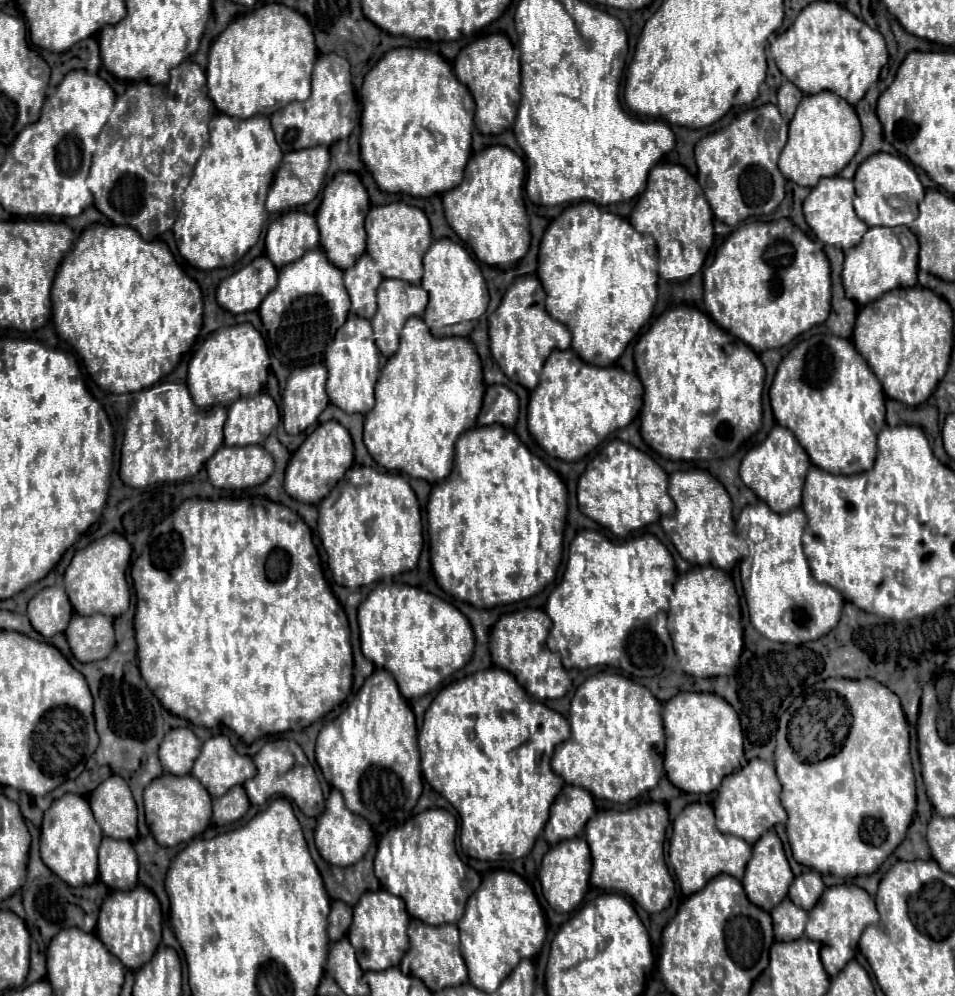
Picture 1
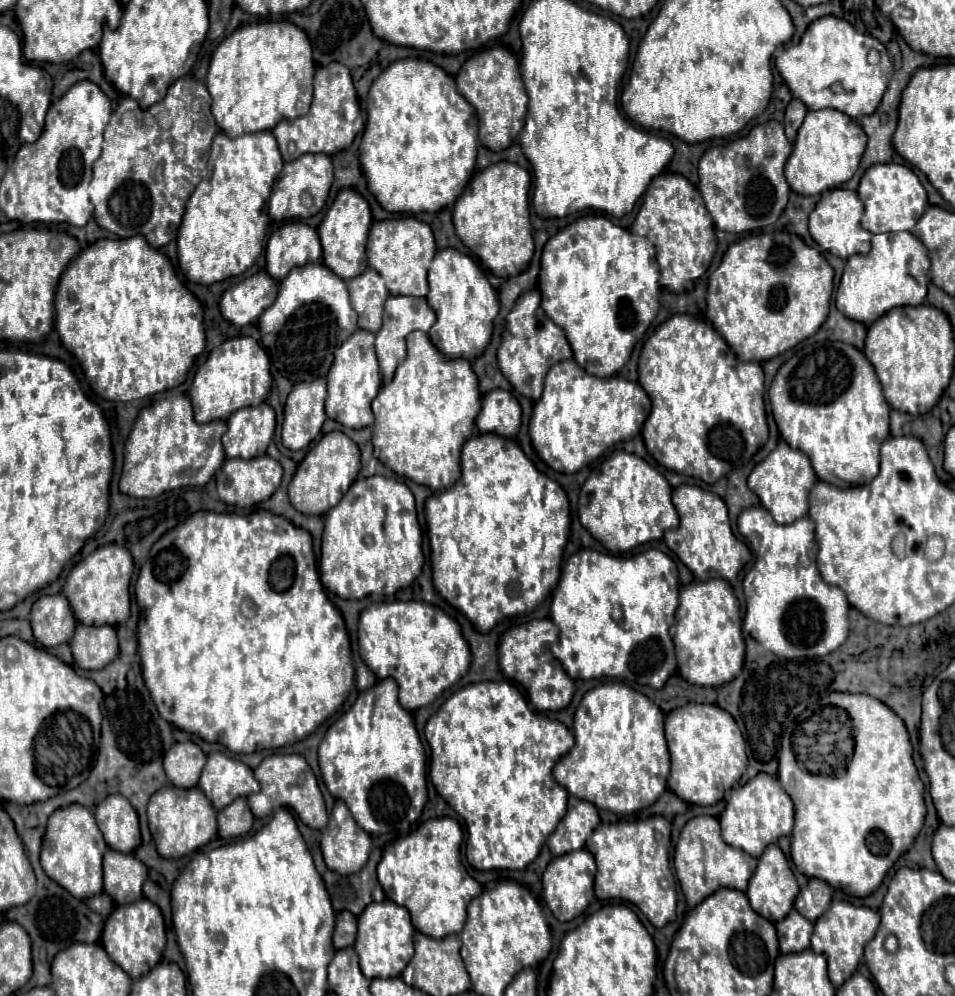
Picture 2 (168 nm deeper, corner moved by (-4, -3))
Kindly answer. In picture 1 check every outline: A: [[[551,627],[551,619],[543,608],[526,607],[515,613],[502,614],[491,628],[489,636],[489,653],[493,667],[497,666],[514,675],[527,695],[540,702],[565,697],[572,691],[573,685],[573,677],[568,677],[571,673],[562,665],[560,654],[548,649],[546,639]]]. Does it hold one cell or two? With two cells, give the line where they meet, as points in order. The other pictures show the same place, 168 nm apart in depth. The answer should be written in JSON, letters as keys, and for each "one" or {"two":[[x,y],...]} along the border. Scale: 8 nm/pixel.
{"A":"one"}

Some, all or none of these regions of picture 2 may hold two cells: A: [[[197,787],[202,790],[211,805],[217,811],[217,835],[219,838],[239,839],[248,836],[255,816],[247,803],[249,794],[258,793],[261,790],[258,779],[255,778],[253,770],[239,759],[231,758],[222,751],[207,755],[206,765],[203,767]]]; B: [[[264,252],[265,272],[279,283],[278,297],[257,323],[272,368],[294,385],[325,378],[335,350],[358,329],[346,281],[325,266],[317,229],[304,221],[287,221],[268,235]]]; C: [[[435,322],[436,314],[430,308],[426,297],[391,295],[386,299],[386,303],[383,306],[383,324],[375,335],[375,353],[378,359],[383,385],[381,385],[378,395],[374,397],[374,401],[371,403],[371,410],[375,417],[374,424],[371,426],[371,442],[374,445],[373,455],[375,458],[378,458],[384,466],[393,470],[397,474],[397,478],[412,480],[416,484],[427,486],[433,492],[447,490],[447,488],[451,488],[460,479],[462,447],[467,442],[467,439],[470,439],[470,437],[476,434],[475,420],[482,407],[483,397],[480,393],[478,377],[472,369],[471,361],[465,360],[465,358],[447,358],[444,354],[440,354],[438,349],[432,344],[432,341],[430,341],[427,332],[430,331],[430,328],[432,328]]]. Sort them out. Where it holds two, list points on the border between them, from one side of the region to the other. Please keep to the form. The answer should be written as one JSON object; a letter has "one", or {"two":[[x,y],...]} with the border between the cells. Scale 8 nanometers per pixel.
{"A":{"two":[[246,798],[237,797],[217,811]]},"B":{"two":[[321,261],[306,262],[301,266],[295,266],[279,283]]},"C":{"two":[[426,333],[416,329],[405,339],[405,357],[394,370],[393,377],[383,383]]}}

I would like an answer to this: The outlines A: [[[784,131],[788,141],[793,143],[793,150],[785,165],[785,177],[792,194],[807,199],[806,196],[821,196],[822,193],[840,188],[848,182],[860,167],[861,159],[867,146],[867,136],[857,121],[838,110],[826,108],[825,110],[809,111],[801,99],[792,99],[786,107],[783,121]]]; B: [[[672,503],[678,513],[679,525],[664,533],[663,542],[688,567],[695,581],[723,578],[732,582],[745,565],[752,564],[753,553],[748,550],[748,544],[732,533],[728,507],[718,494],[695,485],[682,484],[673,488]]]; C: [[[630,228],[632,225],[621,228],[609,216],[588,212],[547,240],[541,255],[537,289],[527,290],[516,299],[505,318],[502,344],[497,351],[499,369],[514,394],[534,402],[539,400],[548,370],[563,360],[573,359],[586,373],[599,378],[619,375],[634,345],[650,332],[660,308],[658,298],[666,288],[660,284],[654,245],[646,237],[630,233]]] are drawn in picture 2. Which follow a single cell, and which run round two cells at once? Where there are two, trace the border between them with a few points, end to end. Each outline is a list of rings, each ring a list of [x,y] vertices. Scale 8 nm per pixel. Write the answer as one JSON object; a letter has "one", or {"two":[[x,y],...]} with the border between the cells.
{"A":{"two":[[808,110],[799,125],[793,143]]},"B":"one","C":{"two":[[537,288],[540,297],[540,307],[563,331],[573,358]]}}

